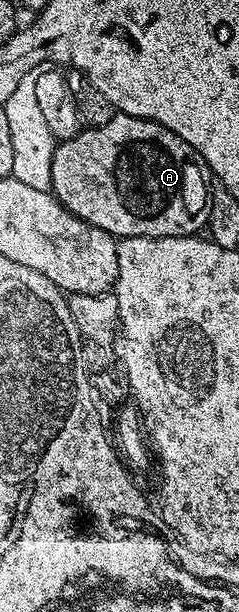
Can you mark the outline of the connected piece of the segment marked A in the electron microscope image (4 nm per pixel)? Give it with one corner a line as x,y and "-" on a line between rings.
116,112
107,122
84,128
73,139
56,144
53,167
51,168
50,192
77,219
84,220
85,223
92,224
93,227
103,229
116,239
124,237
194,237
198,234
200,228
206,226
209,219
207,203
209,200
209,186
212,180
213,174
201,159
199,152
193,147
189,147
189,143
185,143
185,139
181,139
181,135
173,135
173,131
163,129
156,121
134,117
128,113

